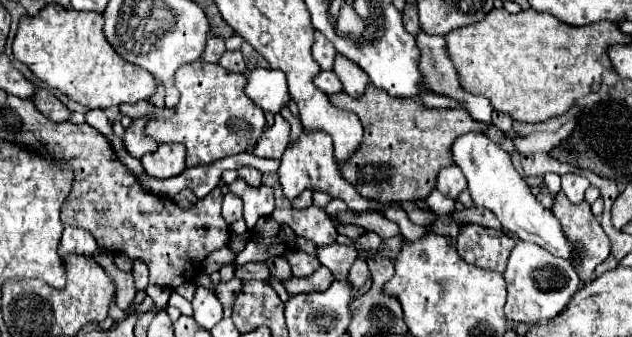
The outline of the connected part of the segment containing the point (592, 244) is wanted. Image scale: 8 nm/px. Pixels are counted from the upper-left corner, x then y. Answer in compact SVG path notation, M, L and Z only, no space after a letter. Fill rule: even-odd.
M563 193L555 195L551 211L559 219L565 235L571 241L579 241L585 247L585 255L575 263L575 271L579 273L583 283L589 283L593 279L595 267L603 263L611 253L609 239L603 227L591 213L591 205L587 201L569 203L569 199Z

